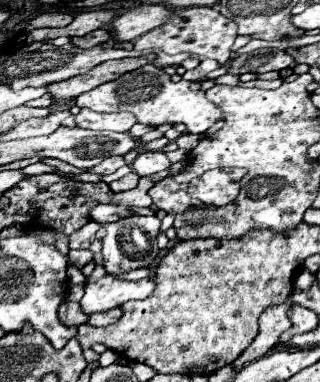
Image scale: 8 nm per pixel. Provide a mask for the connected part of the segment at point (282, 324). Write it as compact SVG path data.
M289 295L287 303L279 303L279 307L269 307L261 319L259 319L259 335L257 339L251 343L251 351L245 351L241 355L243 363L255 361L259 357L263 357L265 353L269 353L277 343L281 333L289 327L289 309L293 307L293 295Z

